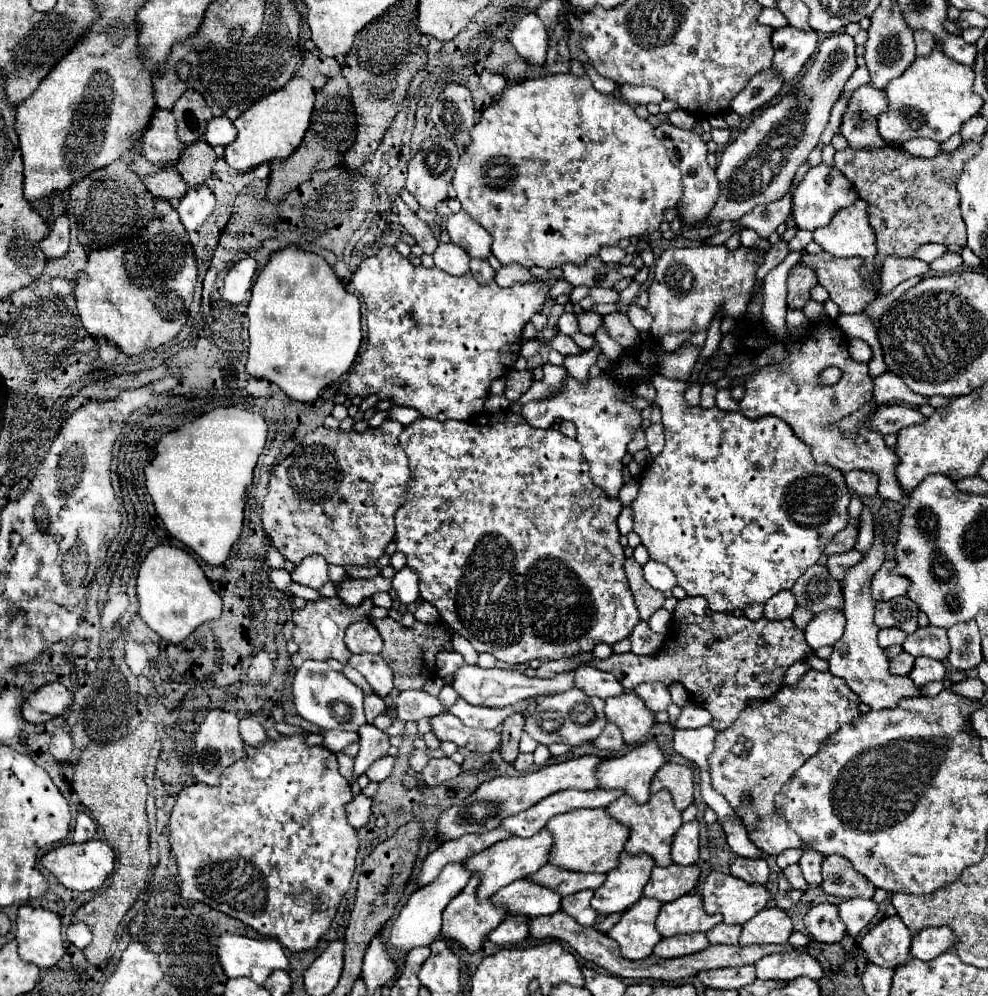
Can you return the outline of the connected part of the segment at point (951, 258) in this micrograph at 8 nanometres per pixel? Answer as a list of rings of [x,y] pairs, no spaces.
[[[946,252],[944,256],[930,262],[930,268],[936,272],[952,272],[960,266],[962,266],[962,258],[960,258],[960,254],[954,254],[954,252]]]

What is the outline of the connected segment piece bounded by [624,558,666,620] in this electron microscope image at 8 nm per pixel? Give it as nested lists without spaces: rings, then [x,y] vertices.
[[[626,558],[626,564],[624,564],[624,572],[626,572],[626,580],[628,580],[628,586],[634,594],[634,602],[636,602],[636,608],[640,612],[640,618],[642,620],[648,620],[656,610],[662,608],[664,604],[664,594],[660,590],[654,590],[642,576],[642,566],[634,560],[634,558]]]

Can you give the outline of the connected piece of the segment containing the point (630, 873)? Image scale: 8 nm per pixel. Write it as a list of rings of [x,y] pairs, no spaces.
[[[620,854],[618,866],[606,874],[606,882],[594,890],[592,908],[598,914],[614,914],[628,910],[634,902],[640,900],[642,888],[650,878],[654,860],[648,854],[630,856]]]

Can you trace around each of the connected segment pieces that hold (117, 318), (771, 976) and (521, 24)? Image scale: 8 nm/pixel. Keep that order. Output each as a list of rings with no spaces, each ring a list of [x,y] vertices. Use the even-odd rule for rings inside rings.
[[[132,196],[132,236],[138,232],[140,236],[126,238],[104,250],[88,252],[88,268],[76,278],[76,306],[86,332],[94,338],[114,342],[128,356],[156,350],[158,346],[174,340],[188,322],[188,308],[196,288],[194,250],[184,226],[180,224],[178,212],[168,200],[156,200],[156,214],[150,224],[146,224],[146,220],[140,220],[138,210],[140,204],[136,202],[136,196]]]
[[[794,950],[786,954],[768,954],[756,964],[756,978],[760,980],[794,980],[794,978],[822,978],[822,966],[804,950]]]
[[[528,14],[522,20],[518,20],[510,30],[508,40],[530,66],[538,70],[544,68],[548,52],[548,36],[544,24],[536,14]]]

